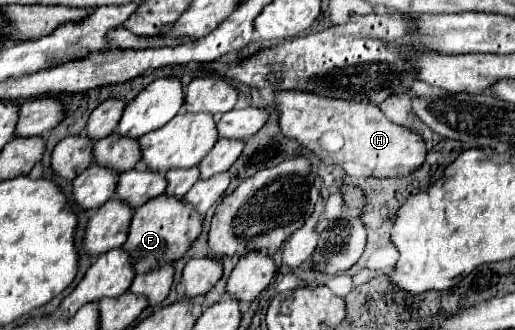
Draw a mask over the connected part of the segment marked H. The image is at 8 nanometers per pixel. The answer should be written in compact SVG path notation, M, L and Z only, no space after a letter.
M297 90L277 94L279 126L287 138L299 140L321 160L333 158L335 164L355 162L369 166L377 178L407 176L423 166L427 148L423 138L409 128L393 124L375 104L361 104L355 100L319 98L319 94L299 94Z

